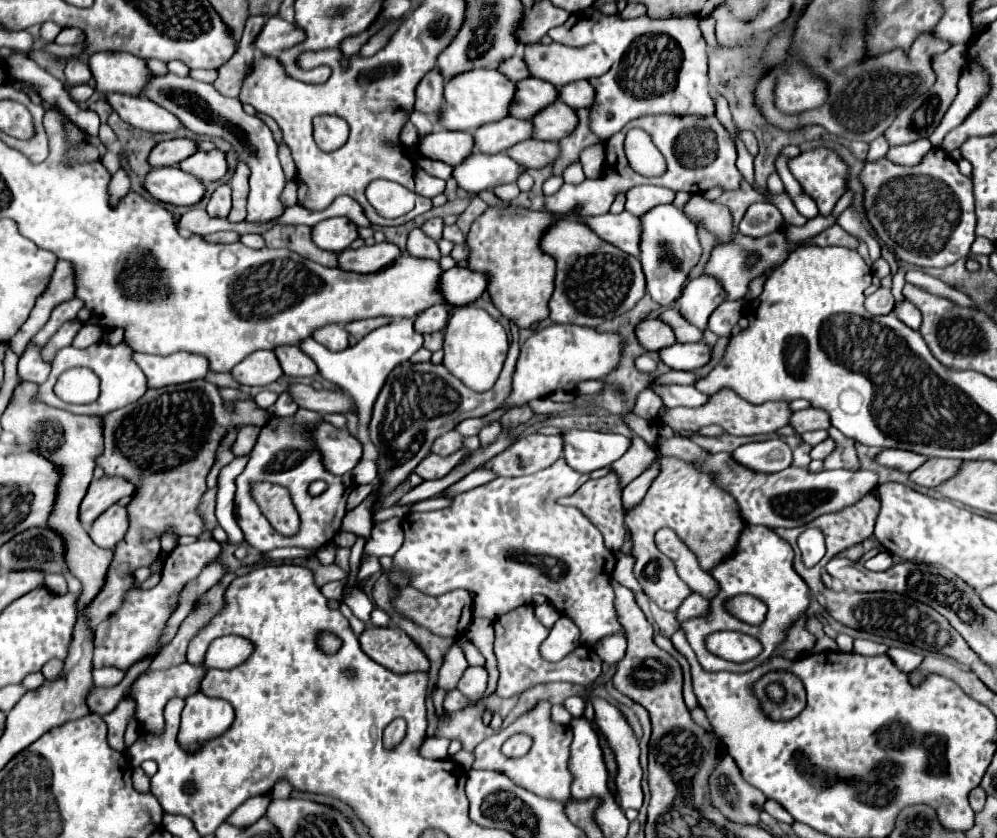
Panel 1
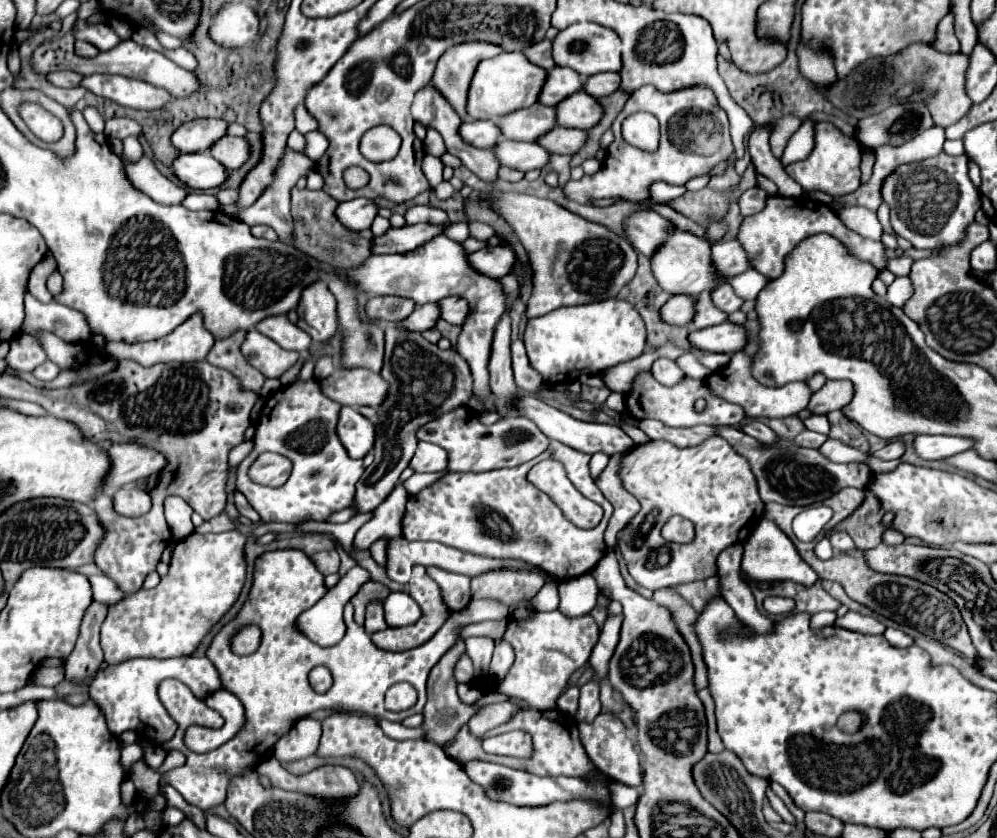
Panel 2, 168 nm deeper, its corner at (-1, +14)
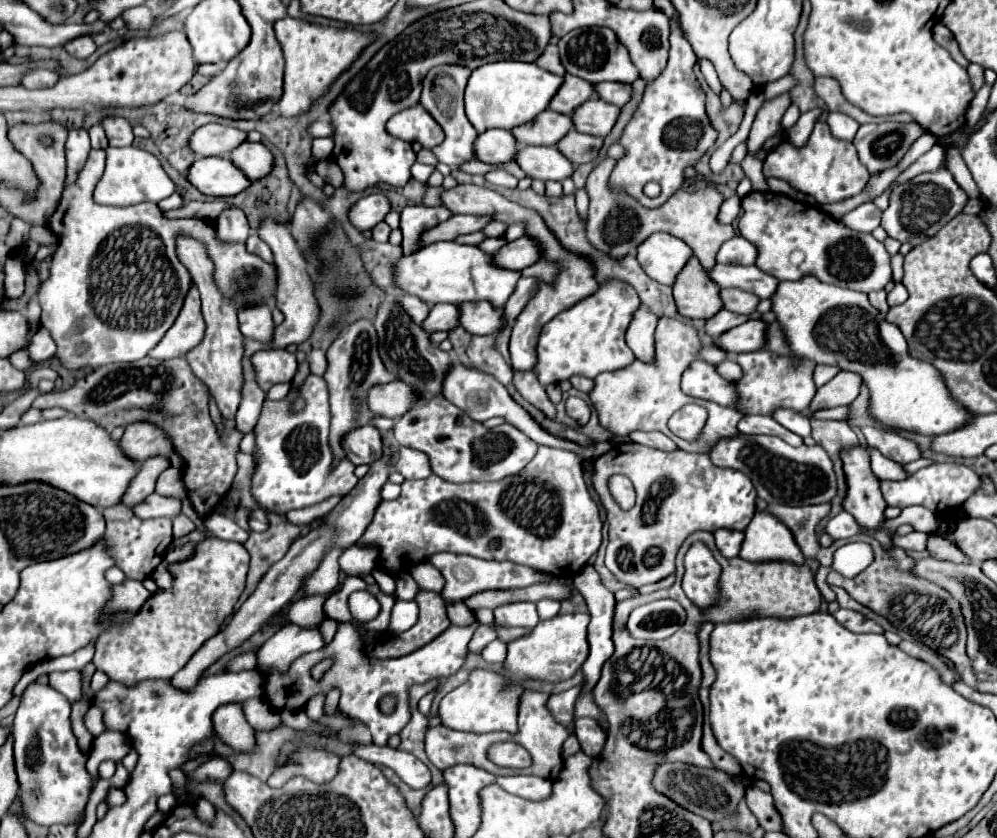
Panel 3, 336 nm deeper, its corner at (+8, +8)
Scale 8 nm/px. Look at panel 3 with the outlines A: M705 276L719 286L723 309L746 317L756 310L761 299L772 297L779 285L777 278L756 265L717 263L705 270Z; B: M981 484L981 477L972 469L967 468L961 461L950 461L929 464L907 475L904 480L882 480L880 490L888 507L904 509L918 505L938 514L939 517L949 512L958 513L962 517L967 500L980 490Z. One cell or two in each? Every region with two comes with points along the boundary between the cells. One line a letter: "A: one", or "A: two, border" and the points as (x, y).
A: two, border (720, 289), (734, 287), (747, 290), (753, 293), (759, 300)
B: one

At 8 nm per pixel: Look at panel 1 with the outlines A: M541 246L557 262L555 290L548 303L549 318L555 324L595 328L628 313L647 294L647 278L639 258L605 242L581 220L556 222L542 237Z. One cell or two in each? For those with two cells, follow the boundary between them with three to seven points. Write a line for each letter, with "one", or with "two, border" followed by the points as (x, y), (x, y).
A: one

